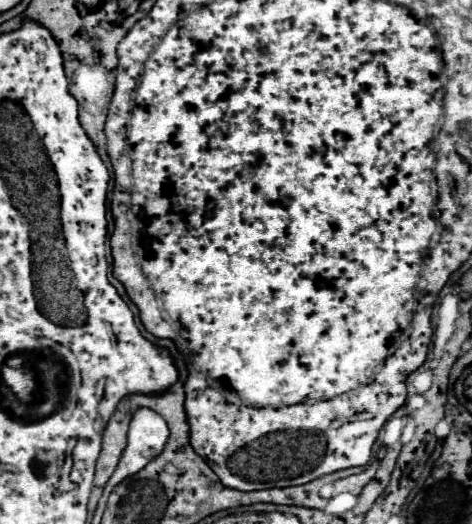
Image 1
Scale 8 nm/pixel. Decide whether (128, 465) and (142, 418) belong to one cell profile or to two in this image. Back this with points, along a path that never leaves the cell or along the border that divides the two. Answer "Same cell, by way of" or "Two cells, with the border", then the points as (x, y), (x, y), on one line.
Same cell, by way of (134, 443)

